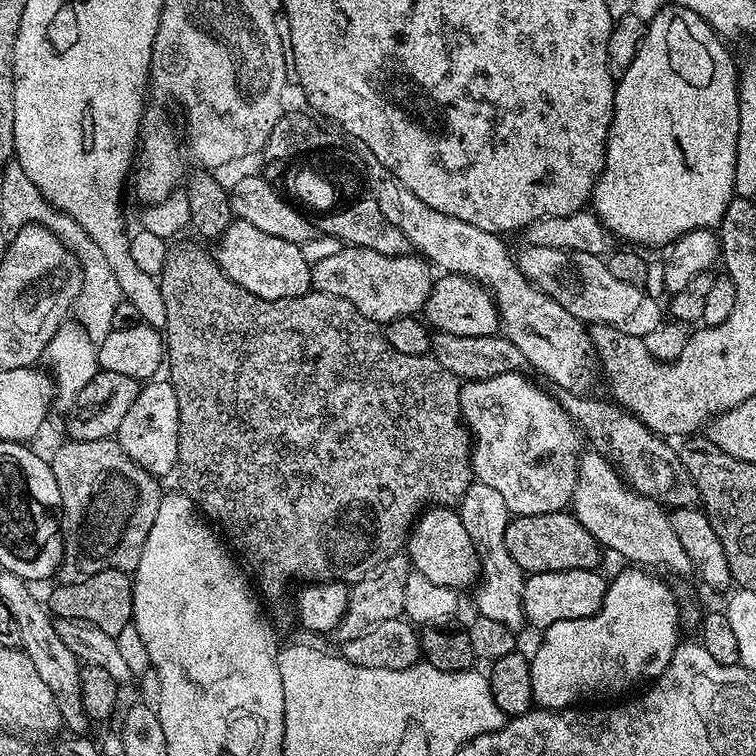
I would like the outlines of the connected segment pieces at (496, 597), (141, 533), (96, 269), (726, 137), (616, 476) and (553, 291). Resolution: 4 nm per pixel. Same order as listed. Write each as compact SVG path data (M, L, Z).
M473 482L466 490L464 499L458 505L458 511L472 541L476 543L482 565L482 579L479 581L480 593L476 596L479 615L494 618L494 622L502 622L510 629L520 630L525 627L524 618L524 581L525 572L520 569L518 562L510 558L504 545L506 526L510 513L506 502L498 490L490 490L490 486Z
M69 439L53 456L50 463L54 470L54 482L58 482L62 520L66 525L64 558L58 569L60 584L73 584L102 570L122 570L135 573L138 558L142 558L142 546L146 546L146 534L158 518L158 506L162 495L161 481L151 476L144 468L139 468L115 439L82 442Z
M52 207L52 220L48 220L46 228L59 239L60 244L74 253L80 262L83 284L82 290L79 291L79 298L73 304L72 314L77 324L86 330L90 340L99 346L114 331L114 312L123 300L117 275L111 269L106 254L103 254L97 244L82 229L82 226L79 226L78 222L74 221L74 218L70 218L64 211L58 211L57 208Z
M669 3L666 8L662 9L656 16L656 21L647 25L644 33L644 41L640 44L640 49L636 52L636 57L630 62L630 66L625 70L623 76L616 80L616 97L612 103L612 125L608 131L608 141L606 142L606 150L604 151L604 168L600 171L600 176L596 179L596 184L592 188L592 199L590 201L591 211L595 212L596 217L602 221L605 228L612 233L617 241L627 242L632 246L640 246L636 244L664 244L663 246L671 245L672 241L677 240L680 236L685 236L687 232L692 232L696 228L711 228L715 229L719 225L720 219L724 216L726 206L734 199L734 189L736 186L736 151L738 150L738 126L740 119L738 118L738 64L732 61L732 56L728 53L729 46L723 39L720 38L715 30L706 23L694 10L684 9L682 6Z
M595 450L581 451L578 457L578 479L572 491L570 508L576 520L582 522L582 526L586 526L586 530L590 530L593 538L600 543L601 549L608 551L609 548L610 551L625 556L633 565L647 566L652 570L665 568L666 571L677 572L680 576L693 571L690 554L682 550L682 542L678 542L678 534L674 534L674 526L670 526L669 513L656 500L643 496L641 492L635 492L609 460Z
M528 244L518 252L516 264L535 288L554 298L562 310L570 310L570 314L584 321L585 325L609 324L622 330L622 334L642 338L659 324L665 323L665 309L648 293L651 291L618 282L618 278L610 274L607 263L601 257L573 252L571 248Z

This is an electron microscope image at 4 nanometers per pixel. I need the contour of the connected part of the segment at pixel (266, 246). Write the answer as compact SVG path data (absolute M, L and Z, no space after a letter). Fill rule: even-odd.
M233 219L214 246L214 259L226 278L238 282L238 286L250 290L250 294L258 298L298 298L311 289L312 265L302 258L300 245L286 242L286 238L274 238L274 234L265 234L250 222Z

